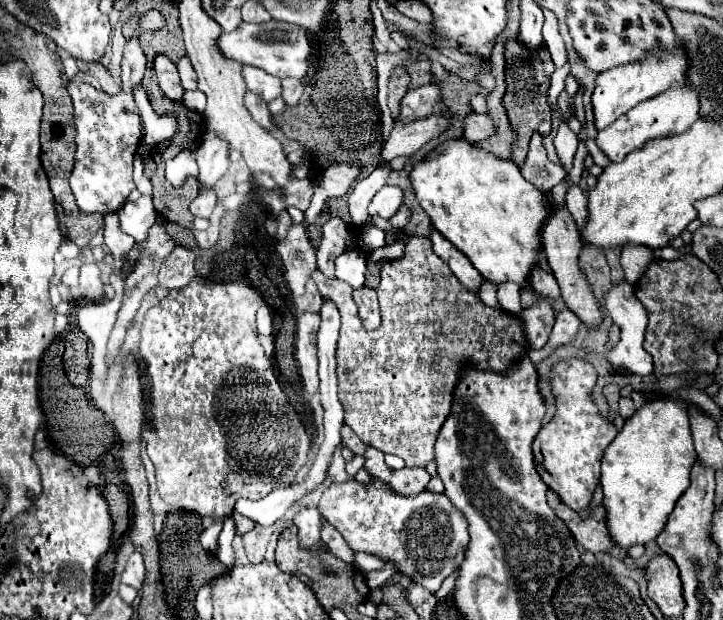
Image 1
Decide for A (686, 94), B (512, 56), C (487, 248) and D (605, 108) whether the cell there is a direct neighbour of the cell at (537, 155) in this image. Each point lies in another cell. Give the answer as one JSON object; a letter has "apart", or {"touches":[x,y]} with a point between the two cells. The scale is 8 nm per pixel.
{"A":"apart","B":{"touches":[528,144]},"C":{"touches":[530,182]},"D":"apart"}

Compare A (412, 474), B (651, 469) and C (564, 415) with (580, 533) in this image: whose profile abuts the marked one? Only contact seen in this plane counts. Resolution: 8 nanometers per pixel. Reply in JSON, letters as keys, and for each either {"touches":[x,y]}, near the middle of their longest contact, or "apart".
{"A":"apart","B":{"touches":[605,526]},"C":{"touches":[562,500]}}

